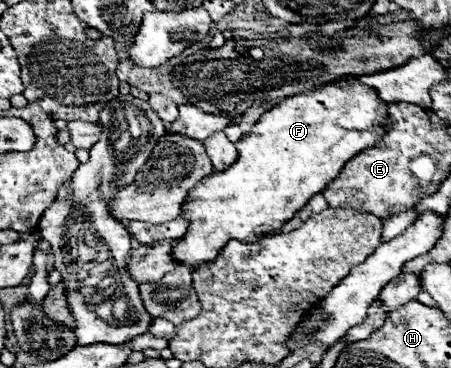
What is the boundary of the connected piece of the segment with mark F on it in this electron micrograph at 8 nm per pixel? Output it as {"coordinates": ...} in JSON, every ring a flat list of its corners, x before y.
{"coordinates":[[344,77,344,79,346,79,346,83,342,83,342,81,332,81,332,83,326,83,324,87,318,87,318,89,314,89,314,91,310,91,310,93,298,93,298,95,294,95,294,97,288,97,288,99,284,99,280,105,276,105,276,107,272,107,270,111,266,111,266,113,252,125,252,131,250,131,248,135,244,135,244,137,236,143,236,149,238,149,238,159,236,159,236,163,234,163,230,169,222,171,222,173,214,173,212,177,204,177,204,181,200,181,200,185,196,185,196,187,188,193,188,201,184,203,184,217,188,217,190,225,188,225,188,233,178,241,178,245,174,245,174,259,176,259,176,261,180,261,180,263,184,263,184,265,190,265,192,269,196,269,196,267,200,267,200,265,204,265,204,263,208,263,208,261,214,261,216,255,220,253,220,249,222,249,230,239,238,239,238,241,244,241,244,243,252,243,254,239,260,239,260,237,266,235,266,233,278,231,280,225,284,225,288,219,292,219,292,215,294,215,296,211,300,211,300,209,308,203,308,199,310,199,312,195,322,193,324,187,326,187,332,179,338,177,340,169,344,167,344,163,346,163,348,159,352,159,356,153,364,151,366,147,376,145,376,143,384,137,384,133,386,133,386,131,390,129,390,125,392,125,392,119,390,119,390,115,388,115,388,105,376,95,376,91,374,91,372,87,360,83,356,77]]}

